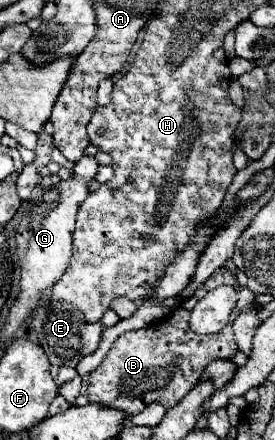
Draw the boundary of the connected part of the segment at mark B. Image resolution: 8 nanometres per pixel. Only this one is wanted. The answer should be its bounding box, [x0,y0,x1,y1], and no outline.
[86,284,238,414]

